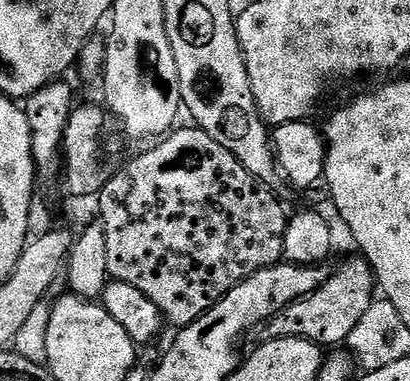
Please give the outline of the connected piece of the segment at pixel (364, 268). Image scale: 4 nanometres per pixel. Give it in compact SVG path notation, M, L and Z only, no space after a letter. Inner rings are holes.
M355 255L348 258L335 273L331 272L315 293L308 294L301 301L294 301L287 309L281 309L265 322L264 329L270 332L271 338L302 337L323 347L338 347L345 343L348 335L352 335L356 322L364 316L364 311L368 311L375 299L374 268L365 257Z

